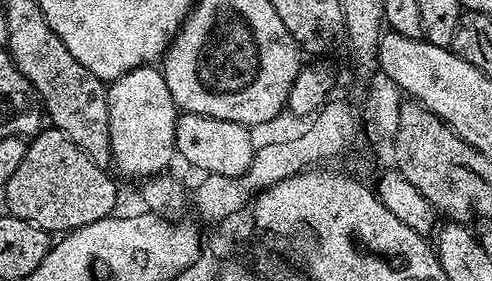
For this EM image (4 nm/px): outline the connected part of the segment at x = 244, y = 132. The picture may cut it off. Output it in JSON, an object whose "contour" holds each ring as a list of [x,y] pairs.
{"contour":[[[182,112],[175,123],[176,156],[189,165],[202,169],[202,174],[241,177],[253,166],[255,140],[250,126],[231,123],[227,119],[215,119],[198,113]]]}

